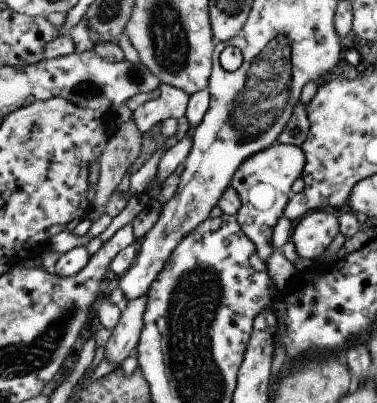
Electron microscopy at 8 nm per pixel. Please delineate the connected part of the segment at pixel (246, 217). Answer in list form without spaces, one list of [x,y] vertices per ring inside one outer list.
[[[277,143],[247,158],[231,179],[230,186],[237,193],[240,201],[239,209],[234,215],[235,219],[241,225],[245,237],[253,243],[255,253],[263,263],[273,253],[271,247],[273,226],[283,213],[283,208],[291,196],[289,190],[291,183],[300,177],[303,165],[305,165],[305,156],[300,147]]]

